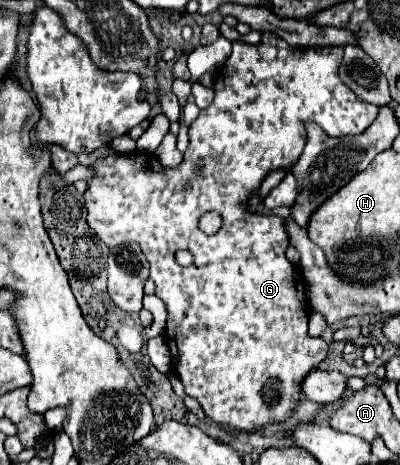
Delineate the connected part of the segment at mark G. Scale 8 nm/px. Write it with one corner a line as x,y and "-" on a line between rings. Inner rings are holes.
263,32
261,34
261,42
257,44
247,44
243,40
235,40
233,42
233,52
227,58
227,62
219,68
219,74
215,78
213,90
215,90
215,100
201,110
199,118
191,124
189,128
189,148
185,150
185,160
179,168
165,168
155,154
147,154
147,152
133,152
133,154
109,154
99,158
91,168
93,168
93,176
87,180
87,192
83,194
85,198
85,208
87,208
87,222
91,226
91,230
103,240
103,244
107,248
115,248
123,242
135,242
139,244
141,252
145,254
145,258
151,264
151,278
157,286
155,294
165,302
167,306
167,326
165,326
165,342
169,346
171,358
173,358
173,372
179,376
179,380
185,386
185,394
195,398
201,408
205,410
207,418
211,418
213,422
217,422
219,426
235,426
241,428
243,432
251,432
255,428
265,426
267,422
283,422
291,416
293,408
299,404
301,392
299,392
299,384
303,382
303,376
313,370
321,360
327,358
327,344
323,338
311,338
307,334
307,320
309,320
309,306
307,306
307,298
305,298
305,282
301,278
301,272
295,264
291,264
285,258
285,250
289,246
289,236
285,230
285,222
283,218
275,216
275,214
253,214
247,210
247,200
251,198
253,192
259,190
261,182
265,180
265,176
273,170
291,170
291,166
299,160
303,148
305,148
305,124
307,122
317,122
327,136
355,136
365,132
371,122
377,118
379,108
375,104
369,104
365,100
361,100
351,88
347,88
341,78
339,78
339,66
343,60
343,48
337,46
325,46
325,48
291,48
285,40
279,40
279,36
-
215,210
221,214
223,218
223,226
217,234
213,236
205,236
199,230
199,218
209,212
-
177,250
189,250
193,254
193,264
189,266
179,266
175,260
175,252

